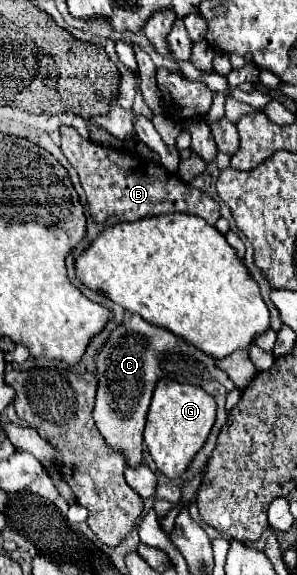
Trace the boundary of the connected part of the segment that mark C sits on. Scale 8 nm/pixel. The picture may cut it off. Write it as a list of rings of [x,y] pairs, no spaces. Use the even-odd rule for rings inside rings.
[[[132,315],[126,325],[114,329],[104,349],[96,355],[98,395],[94,407],[94,421],[98,431],[106,437],[110,447],[124,451],[128,465],[140,463],[146,413],[150,407],[152,391],[158,379],[164,377],[164,363],[174,363],[174,381],[202,385],[210,379],[224,385],[226,391],[234,389],[228,373],[218,367],[214,357],[202,353],[198,347],[186,343],[182,337],[170,333],[168,329],[152,325],[140,315]]]

